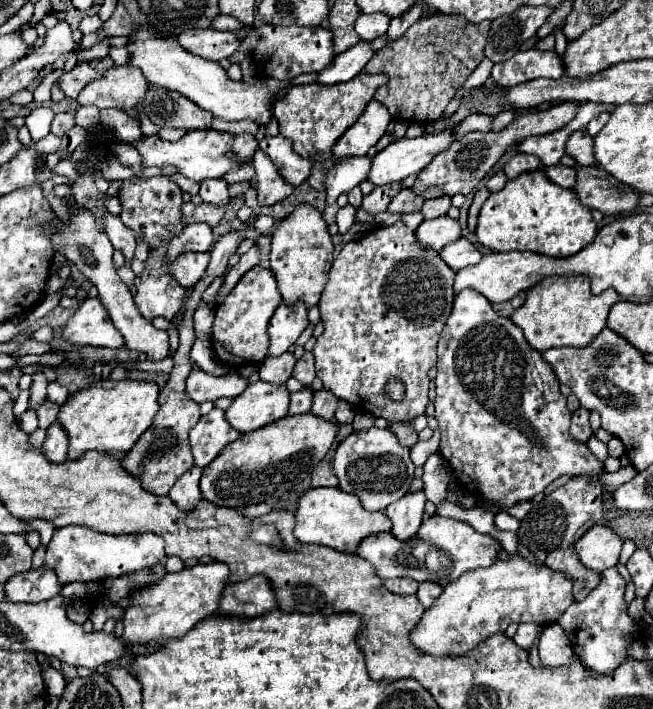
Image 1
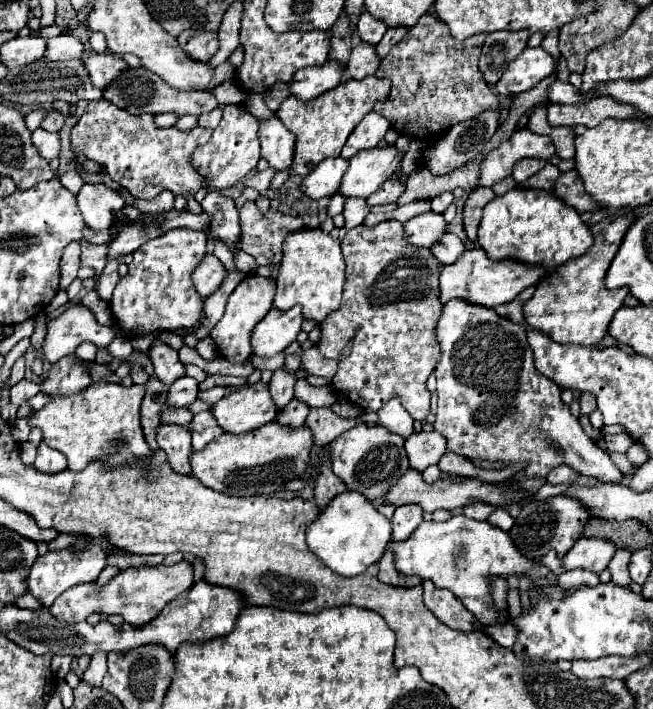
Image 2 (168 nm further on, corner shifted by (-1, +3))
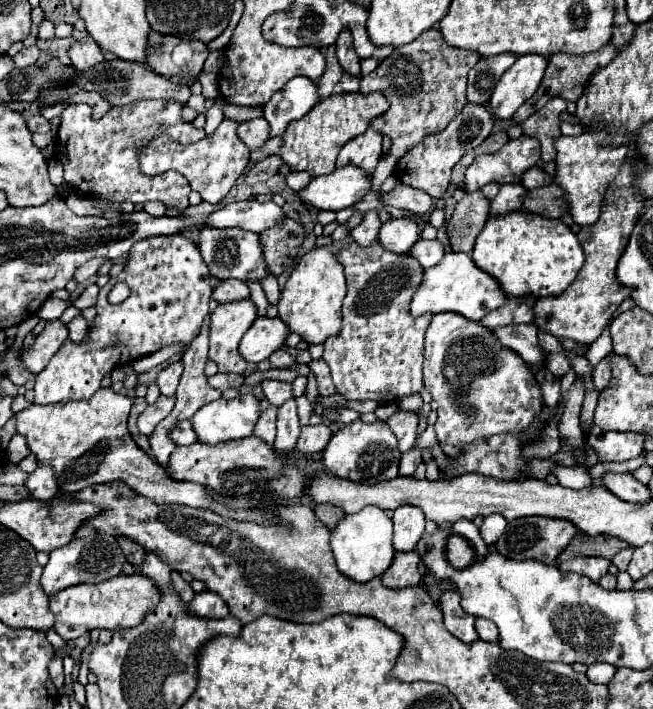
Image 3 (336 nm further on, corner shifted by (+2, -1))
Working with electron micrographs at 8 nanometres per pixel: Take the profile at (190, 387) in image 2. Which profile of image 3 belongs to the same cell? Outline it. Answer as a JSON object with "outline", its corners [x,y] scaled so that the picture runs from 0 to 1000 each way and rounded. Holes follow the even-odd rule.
{"outline":[[[245,559],[236,570],[230,570],[230,573],[214,584],[214,590],[211,590],[211,606],[227,615],[227,612],[236,606],[236,601],[263,581],[266,567],[270,567],[266,559]]]}

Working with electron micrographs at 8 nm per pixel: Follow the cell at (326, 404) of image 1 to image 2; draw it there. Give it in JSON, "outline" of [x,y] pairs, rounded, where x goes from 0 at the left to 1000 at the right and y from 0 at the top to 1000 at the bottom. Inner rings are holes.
{"outline":[[[476,575],[473,587],[467,592],[467,601],[479,612],[479,632],[495,632],[510,618],[516,618],[519,612],[525,612],[528,606],[534,606],[538,601],[544,601],[550,595],[550,590],[536,592],[519,590],[516,584],[507,581],[507,575]]]}

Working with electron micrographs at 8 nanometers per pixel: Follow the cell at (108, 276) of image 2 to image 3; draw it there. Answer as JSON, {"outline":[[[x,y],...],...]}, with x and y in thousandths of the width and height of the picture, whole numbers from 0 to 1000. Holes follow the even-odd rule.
{"outline":[[[138,401],[138,403],[119,417],[119,423],[113,423],[113,432],[116,432],[119,437],[129,437],[129,434],[138,434],[138,432],[147,432],[150,412],[153,412],[153,406],[150,406],[147,401]]]}

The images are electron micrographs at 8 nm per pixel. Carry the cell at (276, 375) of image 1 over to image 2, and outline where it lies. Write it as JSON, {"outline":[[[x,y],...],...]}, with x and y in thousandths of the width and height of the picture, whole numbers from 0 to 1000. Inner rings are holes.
{"outline":[[[433,519],[418,525],[415,542],[412,542],[412,553],[415,553],[415,561],[418,561],[421,573],[424,573],[424,578],[433,578],[433,573],[440,573],[449,564],[452,536],[455,536],[455,528],[440,525]]]}

